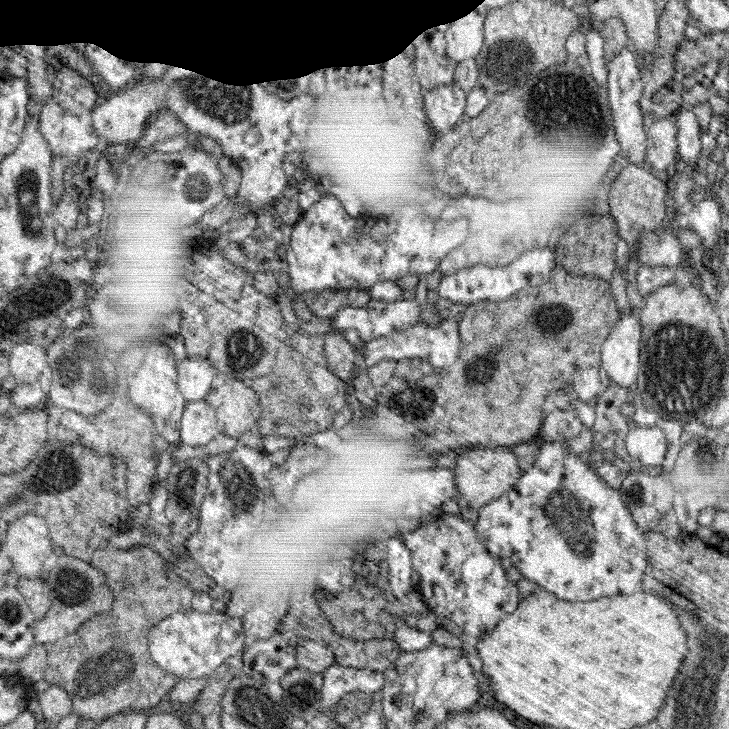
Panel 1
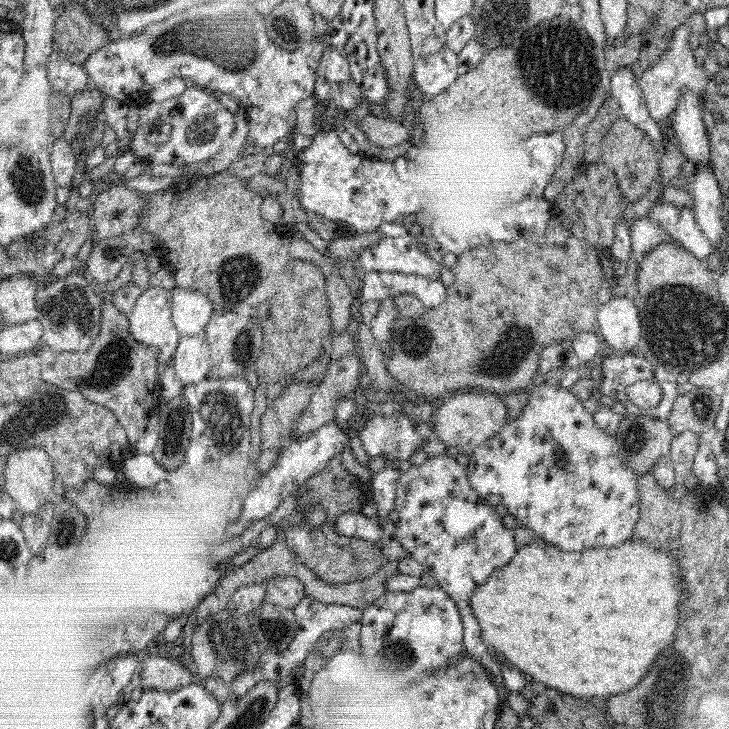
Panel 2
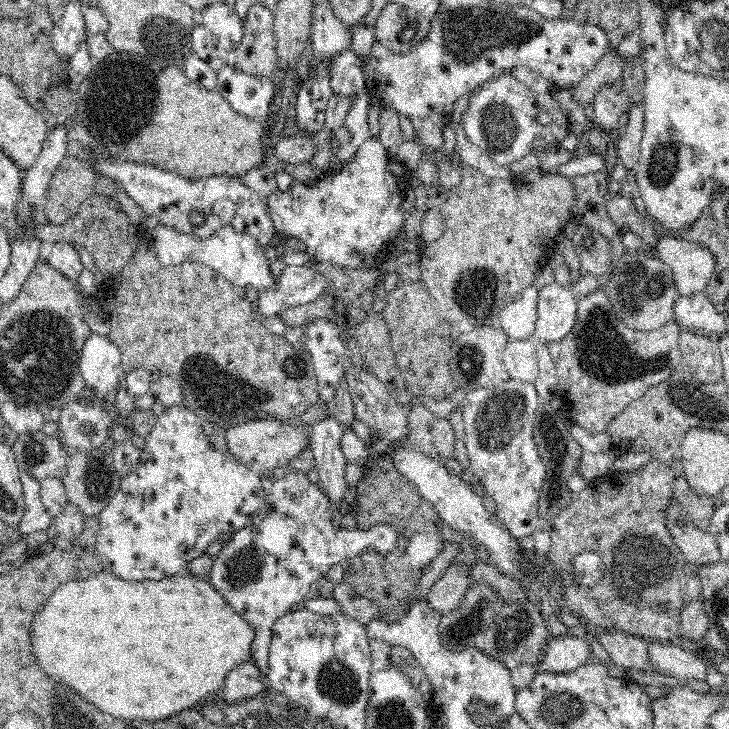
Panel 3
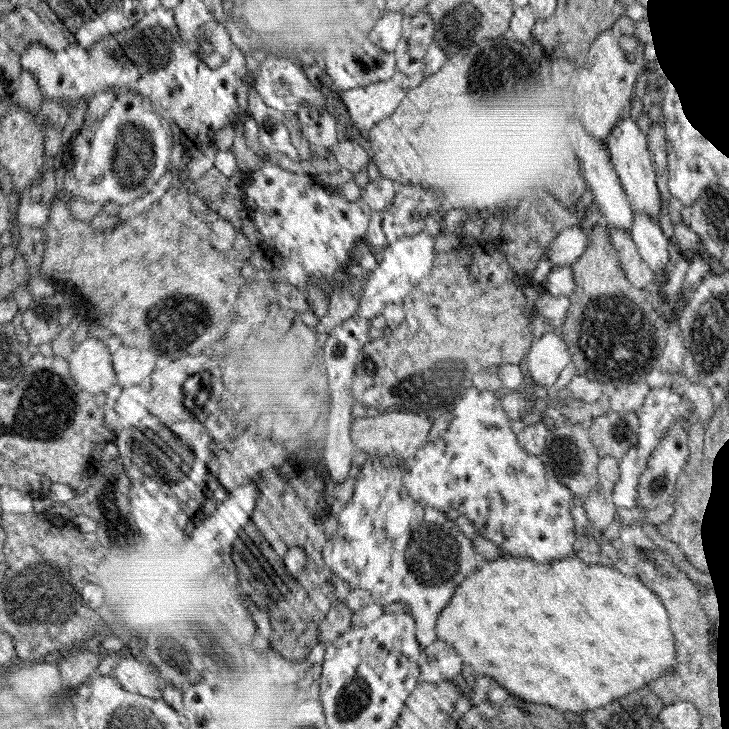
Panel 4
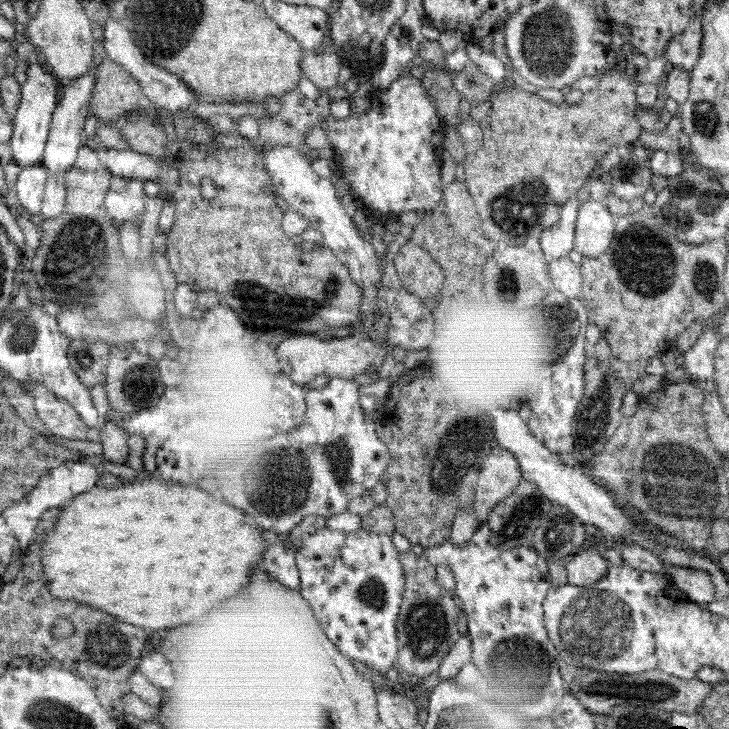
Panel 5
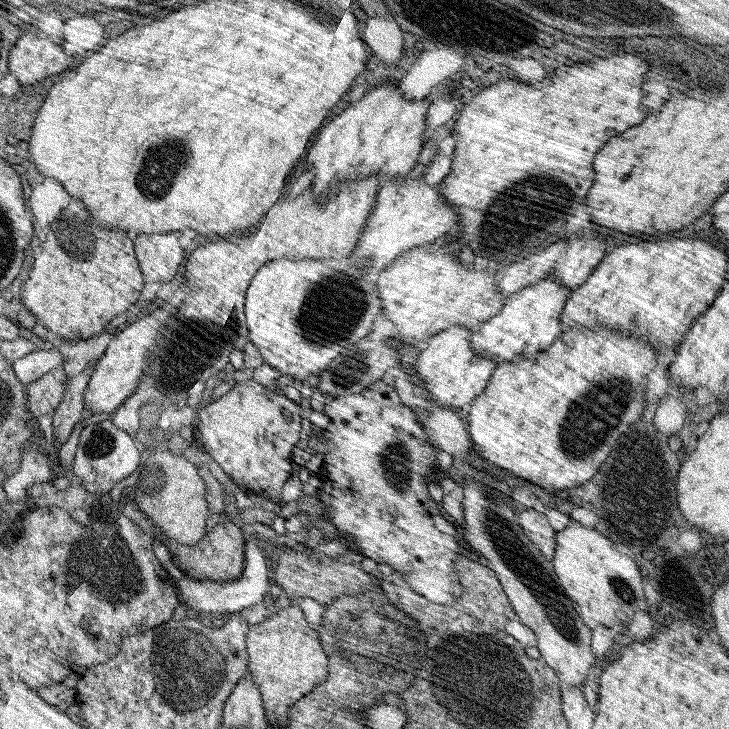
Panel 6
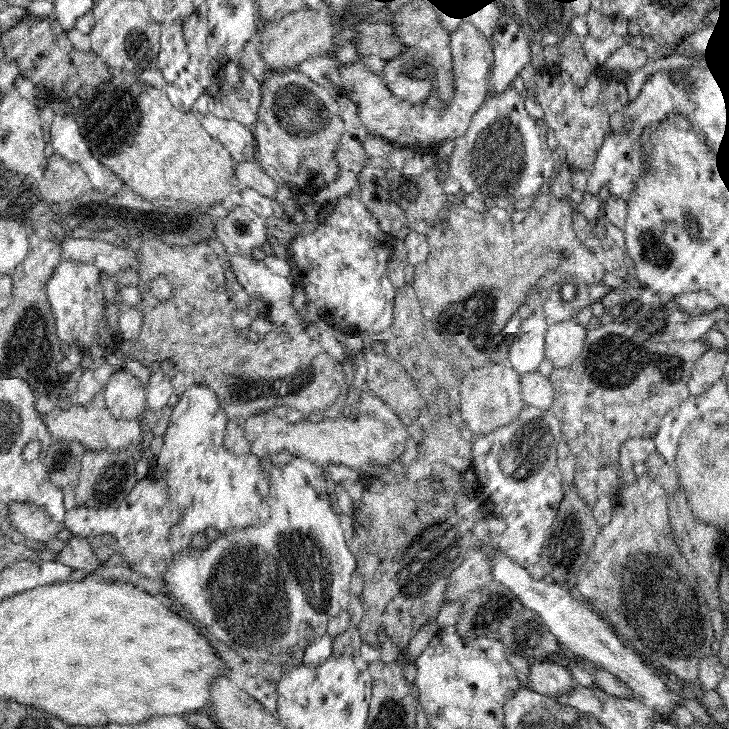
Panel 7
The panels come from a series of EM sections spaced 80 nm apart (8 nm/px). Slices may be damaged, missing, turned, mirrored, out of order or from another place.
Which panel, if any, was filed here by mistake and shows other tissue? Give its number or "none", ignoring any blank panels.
6

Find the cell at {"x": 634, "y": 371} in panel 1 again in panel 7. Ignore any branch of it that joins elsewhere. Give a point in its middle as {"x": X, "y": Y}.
{"x": 124, "y": 396}

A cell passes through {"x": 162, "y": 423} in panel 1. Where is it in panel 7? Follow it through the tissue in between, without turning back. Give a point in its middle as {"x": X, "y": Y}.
{"x": 565, "y": 339}

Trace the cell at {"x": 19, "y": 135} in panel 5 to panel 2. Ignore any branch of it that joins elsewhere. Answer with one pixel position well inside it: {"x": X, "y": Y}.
{"x": 693, "y": 138}

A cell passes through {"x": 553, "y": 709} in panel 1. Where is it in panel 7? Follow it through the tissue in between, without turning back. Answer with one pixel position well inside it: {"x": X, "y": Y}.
{"x": 88, "y": 649}

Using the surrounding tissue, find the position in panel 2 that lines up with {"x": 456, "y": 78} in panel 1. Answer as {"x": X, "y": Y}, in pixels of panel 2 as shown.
{"x": 447, "y": 37}

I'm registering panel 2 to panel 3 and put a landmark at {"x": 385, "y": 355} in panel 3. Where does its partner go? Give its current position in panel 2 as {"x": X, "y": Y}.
{"x": 329, "y": 330}

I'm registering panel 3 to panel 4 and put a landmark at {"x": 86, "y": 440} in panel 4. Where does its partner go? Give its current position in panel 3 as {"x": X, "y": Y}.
{"x": 572, "y": 388}

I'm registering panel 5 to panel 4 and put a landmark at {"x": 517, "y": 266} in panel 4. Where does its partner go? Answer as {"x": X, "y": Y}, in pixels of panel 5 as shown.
{"x": 163, "y": 174}

